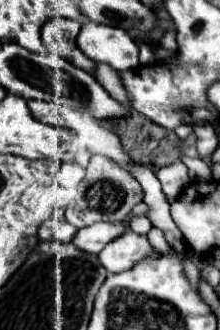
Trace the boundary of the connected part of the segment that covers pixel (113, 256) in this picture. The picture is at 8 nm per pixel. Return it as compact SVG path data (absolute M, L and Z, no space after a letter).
M126 231L122 237L110 241L98 255L100 263L108 273L120 273L132 269L138 261L154 257L156 251L150 245L146 235L136 235L134 231Z

